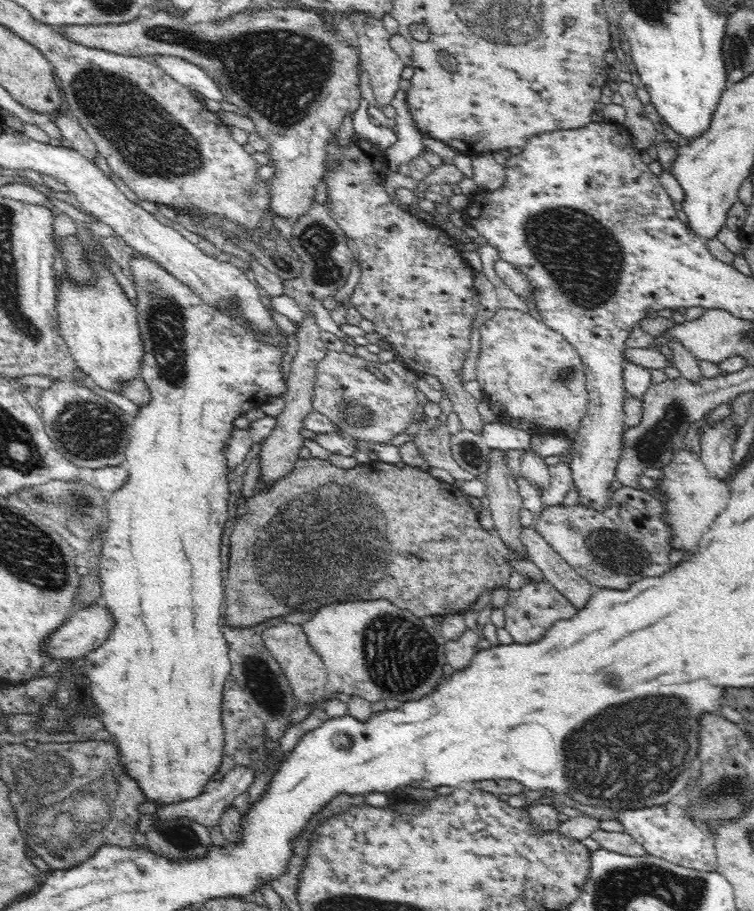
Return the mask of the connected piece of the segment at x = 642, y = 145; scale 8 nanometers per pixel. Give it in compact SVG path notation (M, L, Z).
M617 82L618 92L623 98L621 104L626 111L627 120L623 126L628 130L633 145L637 150L646 151L656 140L656 127L646 117L646 108L636 95L636 87L632 83Z

